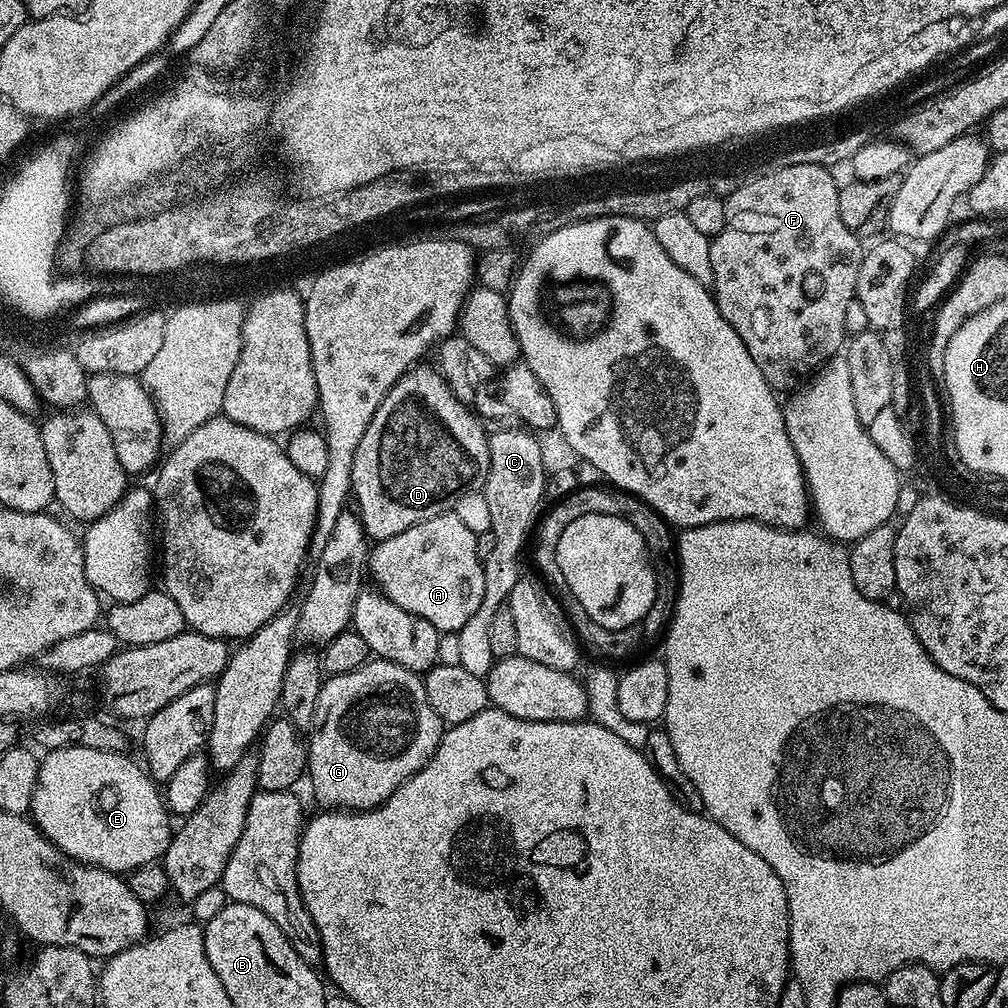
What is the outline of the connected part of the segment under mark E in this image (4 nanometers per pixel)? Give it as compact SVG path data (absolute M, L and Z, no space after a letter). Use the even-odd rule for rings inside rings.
M79 746L49 751L40 760L30 819L40 829L40 833L69 860L117 874L131 874L155 865L168 849L174 828L168 825L170 813L161 789L160 792L156 789L159 788L157 781L153 780L141 765L140 768L124 752L86 750Z

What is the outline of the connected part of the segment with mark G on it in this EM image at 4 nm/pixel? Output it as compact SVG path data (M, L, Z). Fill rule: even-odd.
M369 659L358 670L341 676L328 676L321 683L316 703L316 723L311 729L312 741L306 744L307 779L312 779L316 800L328 810L368 812L385 804L397 790L422 770L438 750L446 726L434 714L426 698L423 679L389 660Z

